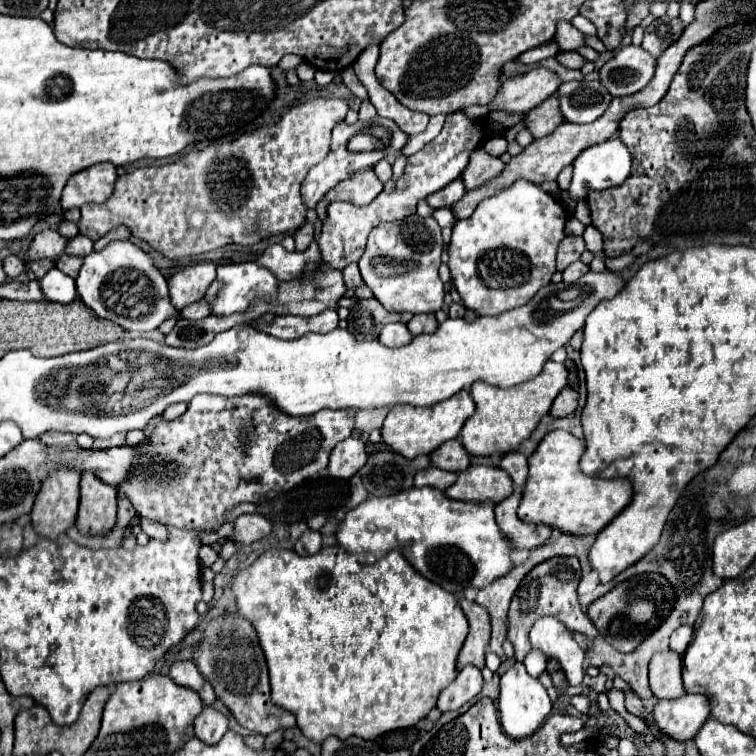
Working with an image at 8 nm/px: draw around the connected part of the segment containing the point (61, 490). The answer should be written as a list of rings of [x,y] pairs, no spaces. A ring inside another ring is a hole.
[[[55,469],[41,481],[31,511],[31,523],[41,537],[55,539],[59,533],[75,525],[79,507],[79,481],[77,469]]]

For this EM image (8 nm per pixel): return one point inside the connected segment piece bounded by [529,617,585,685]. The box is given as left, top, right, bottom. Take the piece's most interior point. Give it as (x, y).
(548, 635)

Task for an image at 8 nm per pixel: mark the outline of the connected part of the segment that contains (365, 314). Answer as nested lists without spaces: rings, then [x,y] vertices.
[[[359,299],[349,307],[349,331],[357,339],[373,341],[379,337],[383,325],[391,321],[407,323],[413,315],[411,313],[391,313],[383,309],[383,305],[377,299]]]

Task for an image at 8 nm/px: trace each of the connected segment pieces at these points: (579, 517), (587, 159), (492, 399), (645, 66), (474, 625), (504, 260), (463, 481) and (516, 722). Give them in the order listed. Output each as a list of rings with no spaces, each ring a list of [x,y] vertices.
[[[555,429],[543,437],[529,457],[529,477],[519,505],[519,517],[533,523],[545,523],[571,535],[599,533],[609,525],[633,499],[633,483],[627,477],[599,479],[581,473],[579,461],[585,453],[583,439]]]
[[[613,137],[605,143],[599,143],[599,145],[585,149],[573,161],[573,181],[571,181],[571,187],[569,187],[567,193],[575,201],[583,201],[583,199],[587,199],[587,195],[591,191],[603,191],[603,189],[609,189],[609,187],[623,185],[631,175],[631,169],[633,169],[633,157],[629,153],[629,147],[619,137]]]
[[[547,361],[543,371],[521,385],[501,389],[485,381],[475,381],[471,385],[471,397],[477,405],[473,417],[469,417],[461,429],[461,443],[469,455],[493,455],[517,451],[521,441],[525,441],[537,427],[543,415],[549,413],[553,399],[567,385],[567,369],[563,363]]]
[[[621,47],[621,51],[599,69],[599,79],[613,97],[625,97],[643,89],[655,73],[655,57],[643,47]]]
[[[459,597],[459,605],[463,609],[463,613],[467,615],[469,621],[469,635],[463,643],[463,649],[457,657],[457,667],[465,667],[465,665],[475,665],[479,669],[483,669],[485,665],[485,649],[489,645],[489,637],[491,637],[491,621],[489,621],[489,613],[485,607],[477,605],[475,601],[467,601],[465,597]]]
[[[521,179],[501,193],[481,201],[469,219],[457,221],[449,243],[449,269],[465,309],[475,311],[479,317],[497,317],[505,311],[525,305],[541,287],[551,283],[555,273],[555,253],[557,245],[565,237],[567,219],[569,213],[563,209],[561,201],[543,191],[541,185]]]
[[[471,465],[467,471],[459,473],[457,481],[445,491],[451,499],[461,501],[481,501],[491,499],[495,503],[503,501],[513,493],[511,477],[499,469],[489,465]]]
[[[515,663],[505,675],[501,675],[501,695],[499,695],[499,719],[509,737],[523,739],[535,733],[541,723],[551,713],[551,699],[541,681],[527,673],[523,663]]]

